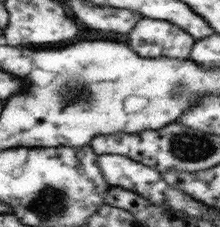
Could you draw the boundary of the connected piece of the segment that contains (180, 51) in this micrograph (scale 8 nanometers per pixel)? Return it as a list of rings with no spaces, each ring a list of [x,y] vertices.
[[[142,19],[137,25],[127,37],[131,49],[135,49],[139,57],[189,59],[195,41],[189,33],[185,33],[177,25],[157,19]]]

